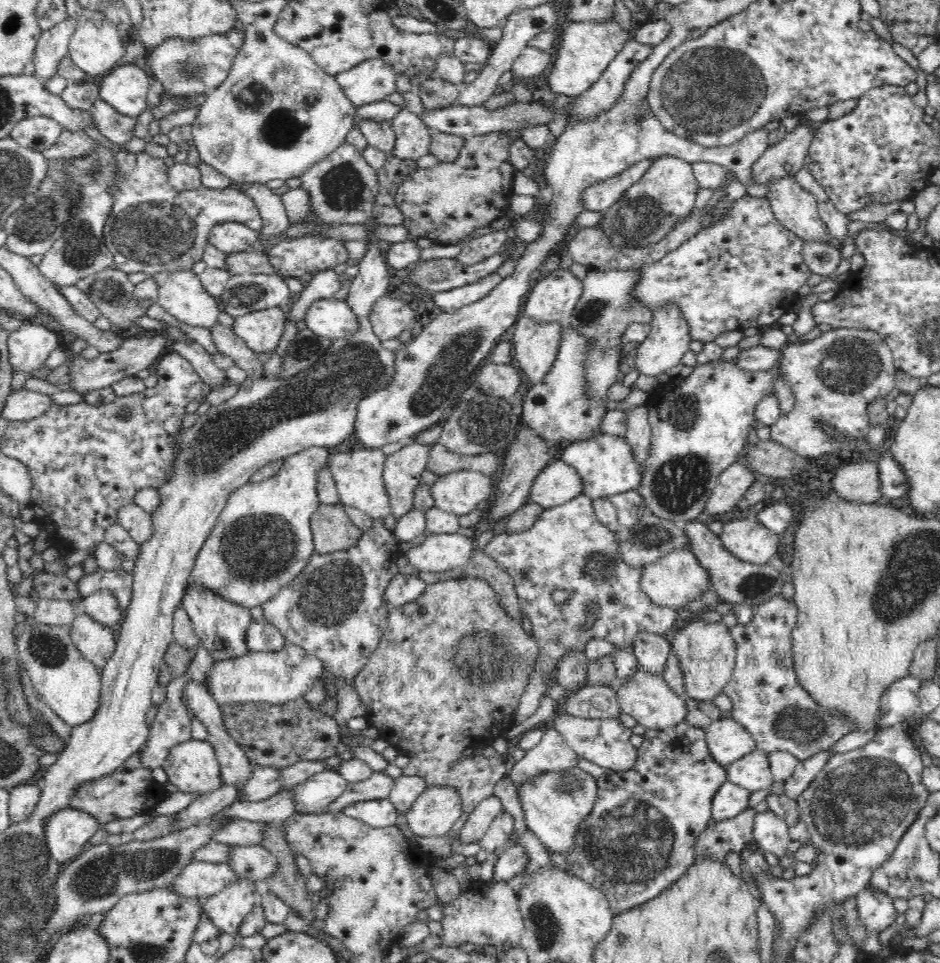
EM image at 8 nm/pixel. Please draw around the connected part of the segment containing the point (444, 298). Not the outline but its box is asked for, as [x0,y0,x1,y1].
[430,272,501,312]

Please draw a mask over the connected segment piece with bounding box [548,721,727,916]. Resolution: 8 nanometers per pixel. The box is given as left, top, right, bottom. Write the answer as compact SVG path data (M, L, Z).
M682 722L675 728L667 730L646 730L643 735L644 741L641 747L637 748L636 764L628 770L613 771L611 774L604 773L597 778L597 800L592 812L586 816L586 820L580 824L578 832L576 832L576 840L574 840L574 848L566 854L554 854L549 852L550 859L558 868L565 869L566 872L581 878L600 892L603 892L607 897L611 911L614 916L618 916L620 912L626 912L630 908L638 908L642 904L646 904L648 900L652 900L656 896L660 896L671 884L674 884L679 877L686 872L690 865L694 864L696 859L695 848L697 846L698 837L708 827L708 822L713 819L712 802L715 793L718 792L722 783L727 780L727 770L721 764L718 764L710 754L708 742L706 741L706 732L704 729L695 728Z

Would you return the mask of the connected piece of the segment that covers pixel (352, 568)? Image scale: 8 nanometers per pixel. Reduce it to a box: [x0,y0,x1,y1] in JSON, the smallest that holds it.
[262,520,404,682]

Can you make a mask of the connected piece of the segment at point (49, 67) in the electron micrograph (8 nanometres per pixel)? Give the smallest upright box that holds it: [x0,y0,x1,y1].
[33,16,77,82]

